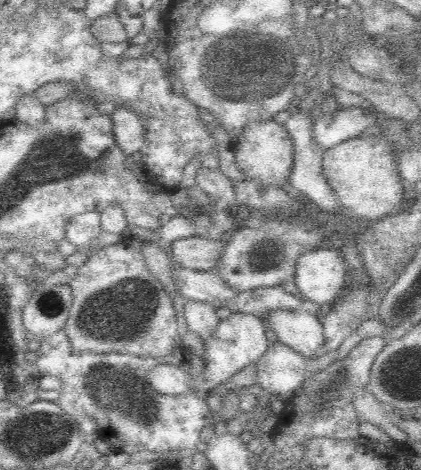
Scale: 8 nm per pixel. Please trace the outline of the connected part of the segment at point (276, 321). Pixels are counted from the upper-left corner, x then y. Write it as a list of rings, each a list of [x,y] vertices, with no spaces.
[[[276,310],[268,314],[268,320],[278,336],[278,342],[302,354],[306,362],[324,354],[324,324],[318,310]]]

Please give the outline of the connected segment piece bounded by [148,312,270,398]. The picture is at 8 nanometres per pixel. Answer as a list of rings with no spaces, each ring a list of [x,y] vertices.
[[[232,312],[232,316],[228,320],[222,320],[218,324],[218,328],[214,330],[214,334],[206,340],[206,368],[198,374],[198,376],[190,376],[188,372],[182,372],[180,366],[170,366],[166,362],[156,364],[150,372],[148,372],[148,380],[150,386],[164,396],[174,396],[174,398],[182,398],[188,392],[212,392],[218,386],[226,384],[232,380],[234,374],[238,374],[242,368],[250,366],[250,364],[258,364],[258,360],[268,352],[270,344],[266,338],[266,330],[264,330],[264,318],[258,318],[254,314],[242,314],[242,312]]]

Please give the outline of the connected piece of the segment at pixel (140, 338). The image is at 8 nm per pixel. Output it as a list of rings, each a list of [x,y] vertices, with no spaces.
[[[124,242],[96,248],[88,262],[78,268],[76,278],[70,278],[68,286],[74,300],[64,330],[76,352],[160,360],[184,350],[178,334],[174,302],[162,282],[146,270],[142,250],[128,244],[124,246]]]

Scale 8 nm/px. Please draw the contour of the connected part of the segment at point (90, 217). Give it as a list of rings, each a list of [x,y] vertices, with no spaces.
[[[88,212],[72,218],[66,226],[66,242],[70,242],[76,250],[82,252],[84,248],[90,248],[102,234],[100,228],[100,214],[102,212]]]

